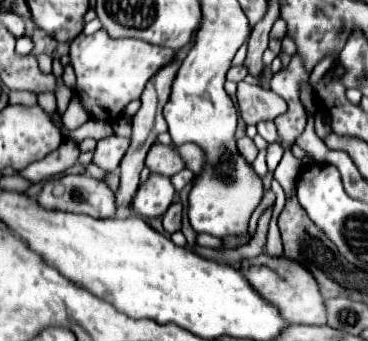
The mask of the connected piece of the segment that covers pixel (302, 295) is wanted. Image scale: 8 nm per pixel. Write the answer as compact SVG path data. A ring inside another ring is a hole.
M262 253L254 259L242 259L240 273L244 273L250 287L256 289L256 293L264 301L274 305L286 321L324 325L324 297L320 297L318 285L308 269L304 269L304 265L298 265L296 261L290 261L286 257L268 257L266 253Z

